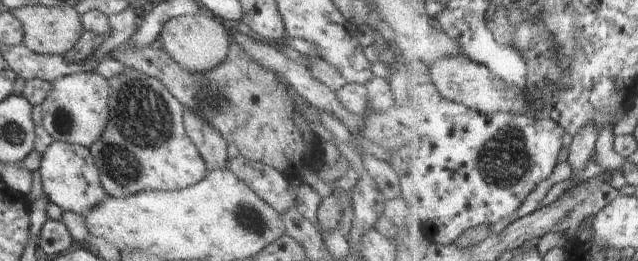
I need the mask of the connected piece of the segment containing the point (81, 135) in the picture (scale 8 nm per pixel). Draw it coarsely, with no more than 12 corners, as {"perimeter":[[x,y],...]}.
{"perimeter":[[58,78],[41,104],[54,141],[89,148],[108,119],[108,79]]}

